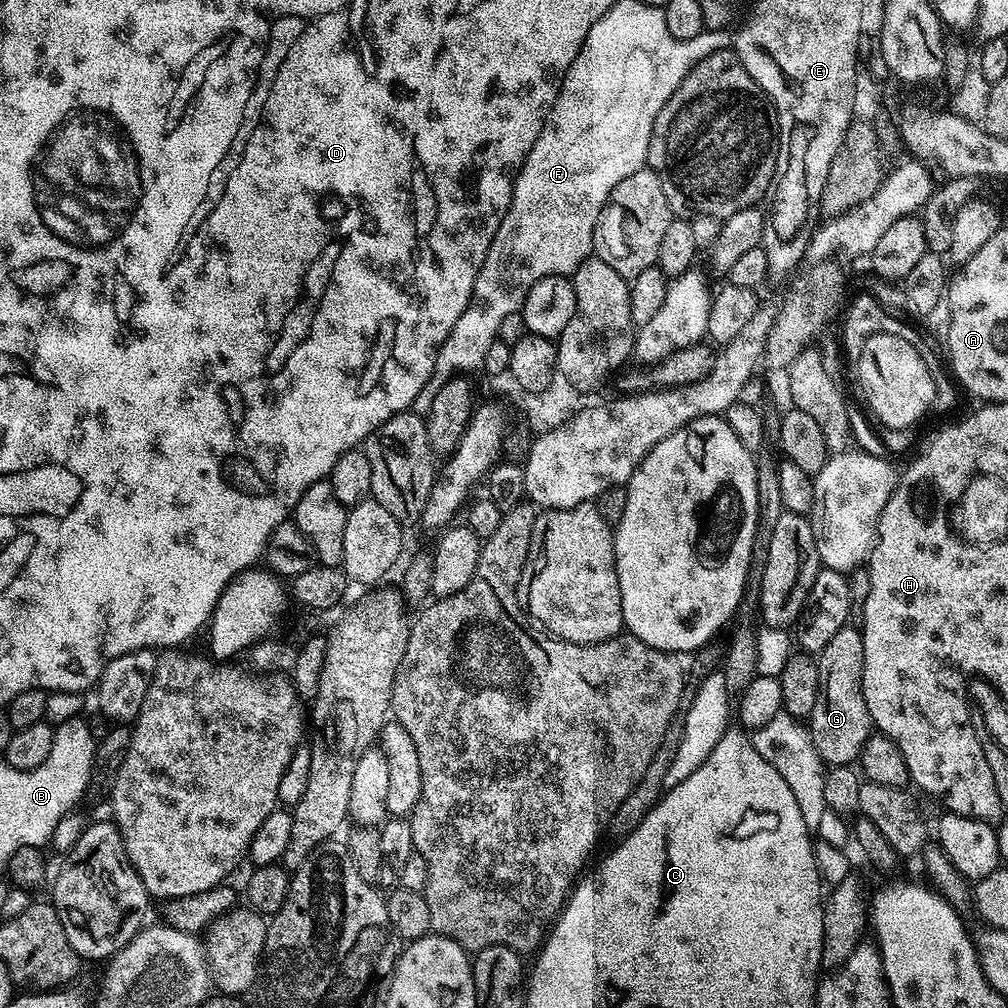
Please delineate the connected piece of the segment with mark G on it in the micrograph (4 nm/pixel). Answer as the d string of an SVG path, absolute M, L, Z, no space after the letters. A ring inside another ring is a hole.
M845 626L842 630L838 630L838 634L834 634L834 638L830 638L830 642L826 642L826 646L818 654L818 663L820 665L820 675L822 677L820 685L818 686L818 702L814 702L814 710L810 717L810 731L812 734L812 741L818 750L818 754L824 759L825 765L828 766L852 766L860 759L860 751L869 736L873 735L874 725L870 714L866 710L866 698L862 694L862 670L864 669L864 634L859 627Z

